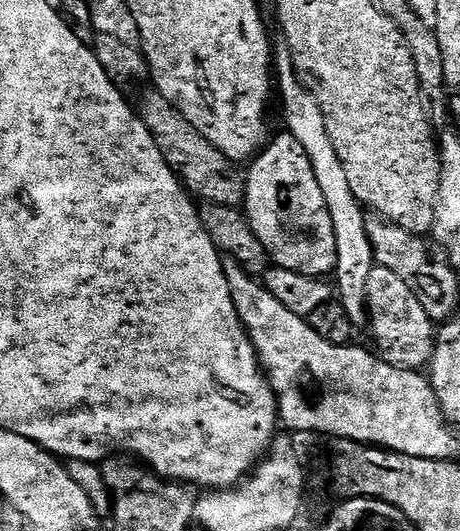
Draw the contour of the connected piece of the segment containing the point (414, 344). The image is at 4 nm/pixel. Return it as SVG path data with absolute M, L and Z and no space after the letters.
M375 267L365 279L365 309L366 305L375 316L371 329L375 332L378 352L383 360L402 369L422 370L431 360L437 329L415 293L401 279L397 279L393 271Z

